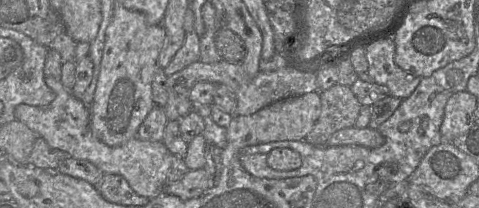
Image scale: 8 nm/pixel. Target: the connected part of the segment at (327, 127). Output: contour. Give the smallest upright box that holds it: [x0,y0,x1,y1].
[305,83,362,146]

